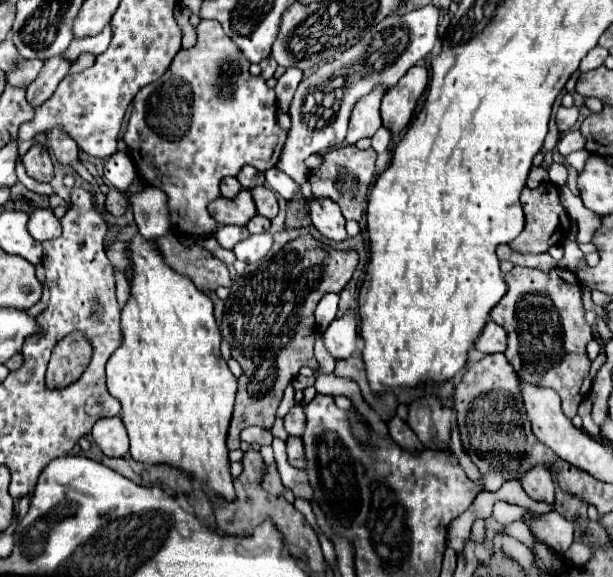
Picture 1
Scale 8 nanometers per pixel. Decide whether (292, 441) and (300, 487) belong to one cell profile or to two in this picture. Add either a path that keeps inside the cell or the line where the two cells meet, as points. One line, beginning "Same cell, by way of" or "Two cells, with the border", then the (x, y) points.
Two cells, with the border (286, 442), (286, 453), (288, 456), (289, 464), (291, 464), (291, 466), (294, 466), (295, 468), (304, 469)

